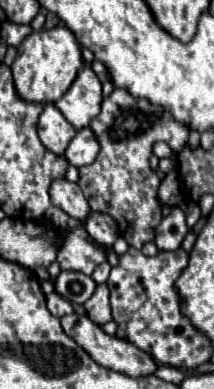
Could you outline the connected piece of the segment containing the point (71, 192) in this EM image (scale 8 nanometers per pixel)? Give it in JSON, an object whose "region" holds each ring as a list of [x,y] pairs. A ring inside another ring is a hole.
{"region":[[[66,179],[54,181],[54,185],[50,187],[50,197],[52,197],[52,203],[60,207],[62,211],[66,211],[70,217],[80,219],[80,221],[88,219],[90,205],[76,183],[70,183]]]}

